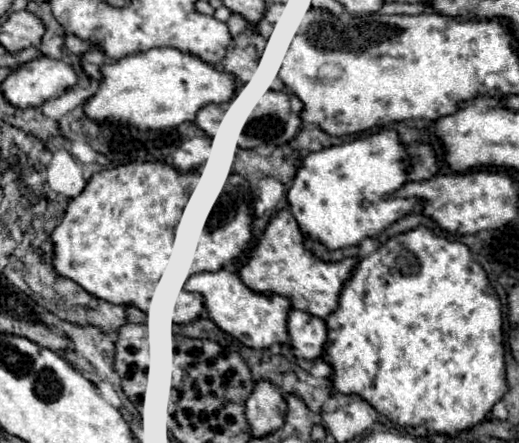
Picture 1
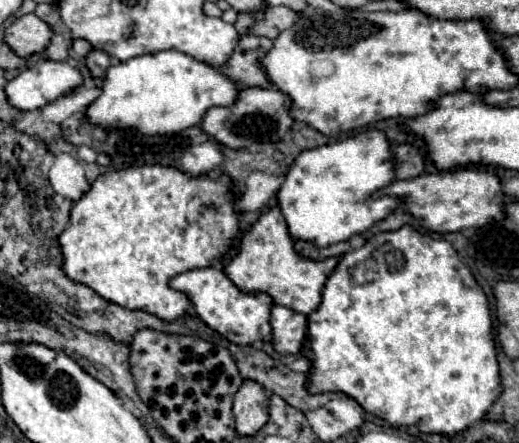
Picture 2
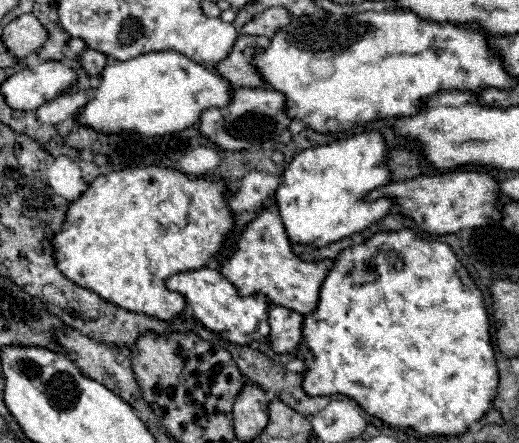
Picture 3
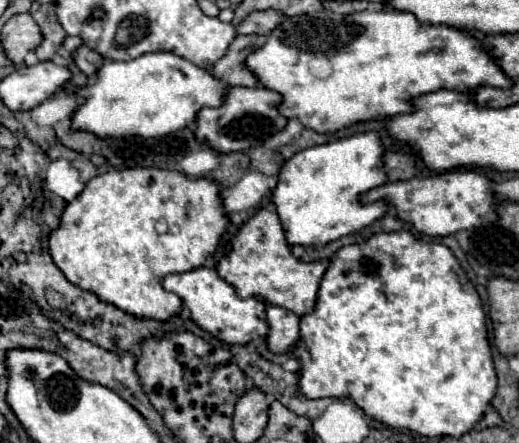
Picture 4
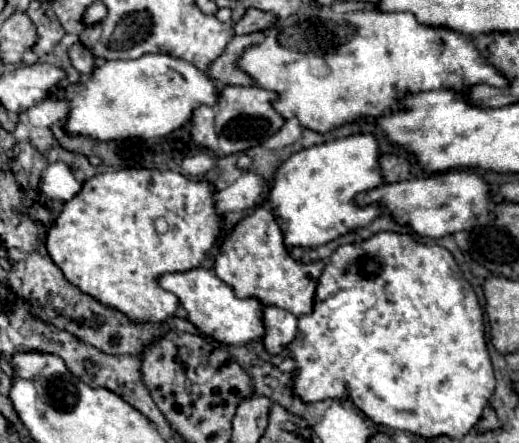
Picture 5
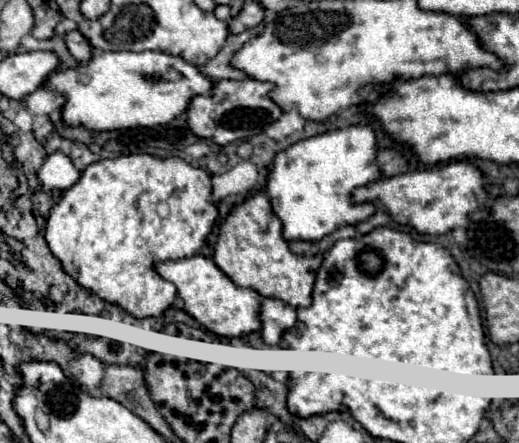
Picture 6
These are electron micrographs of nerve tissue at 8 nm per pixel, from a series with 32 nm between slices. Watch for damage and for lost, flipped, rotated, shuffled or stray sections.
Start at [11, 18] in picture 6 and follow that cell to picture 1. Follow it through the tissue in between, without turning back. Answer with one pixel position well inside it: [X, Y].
[22, 30]

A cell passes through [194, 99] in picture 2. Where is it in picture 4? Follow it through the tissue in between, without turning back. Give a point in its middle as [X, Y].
[158, 94]

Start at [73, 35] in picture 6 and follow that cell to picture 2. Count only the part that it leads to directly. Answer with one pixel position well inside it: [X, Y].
[98, 62]

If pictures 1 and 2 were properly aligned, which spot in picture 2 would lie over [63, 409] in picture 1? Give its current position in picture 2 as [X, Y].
[79, 413]

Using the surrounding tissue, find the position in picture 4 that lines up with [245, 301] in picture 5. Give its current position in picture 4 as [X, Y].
[245, 301]

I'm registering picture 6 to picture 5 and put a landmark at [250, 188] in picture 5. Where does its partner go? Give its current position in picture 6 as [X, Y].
[251, 174]

